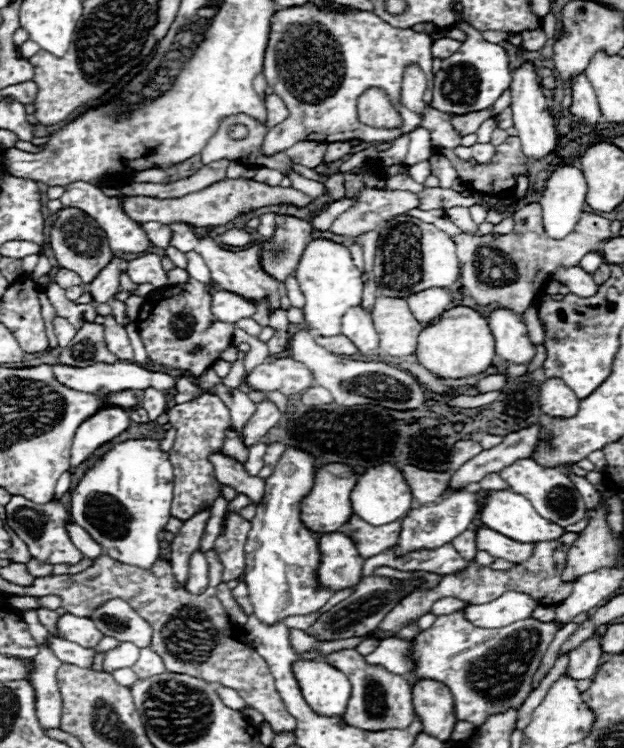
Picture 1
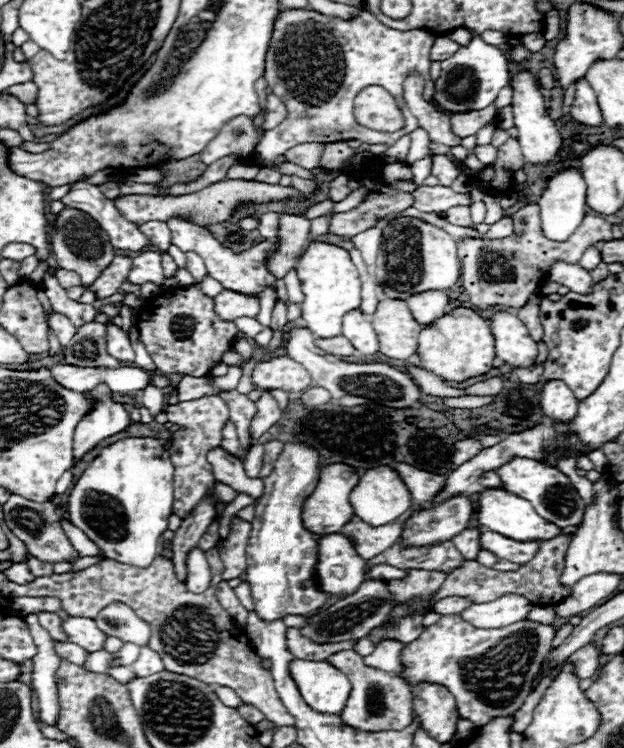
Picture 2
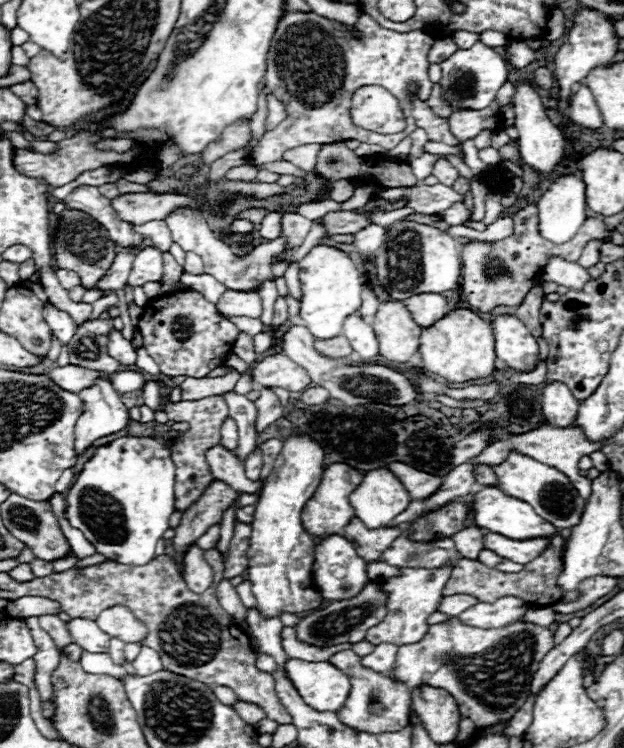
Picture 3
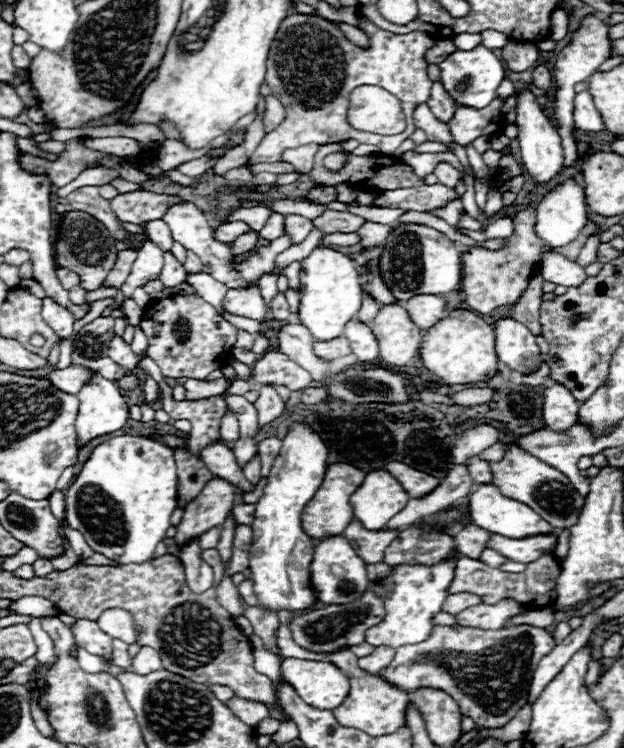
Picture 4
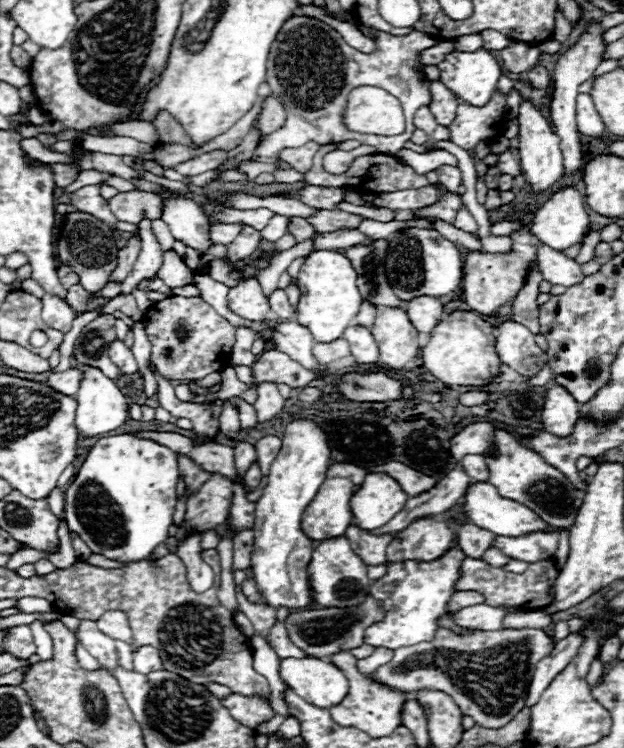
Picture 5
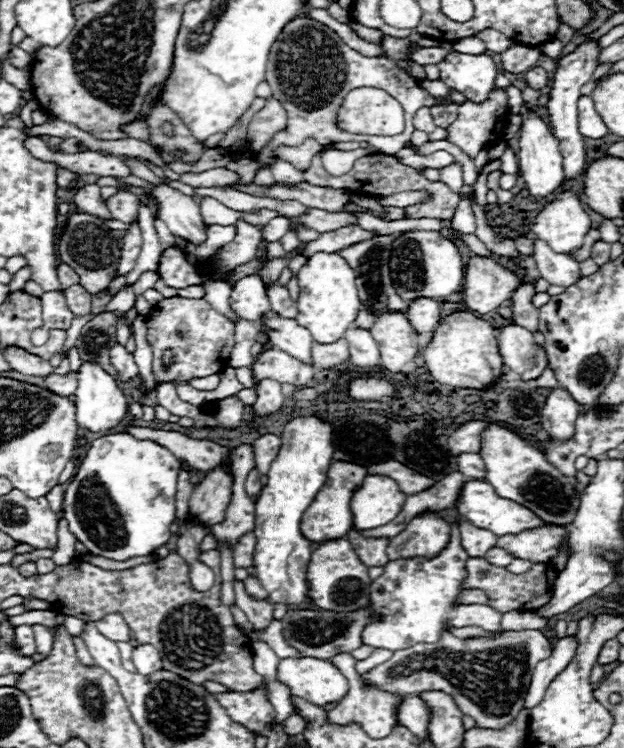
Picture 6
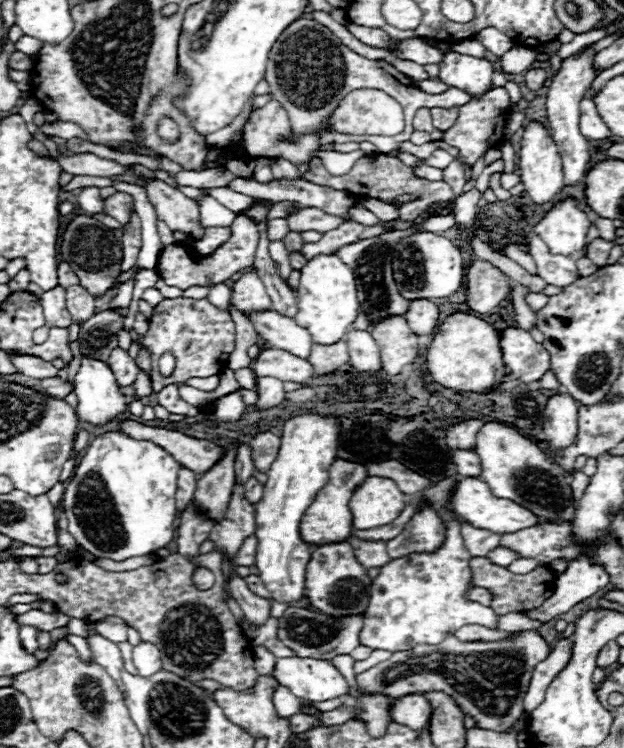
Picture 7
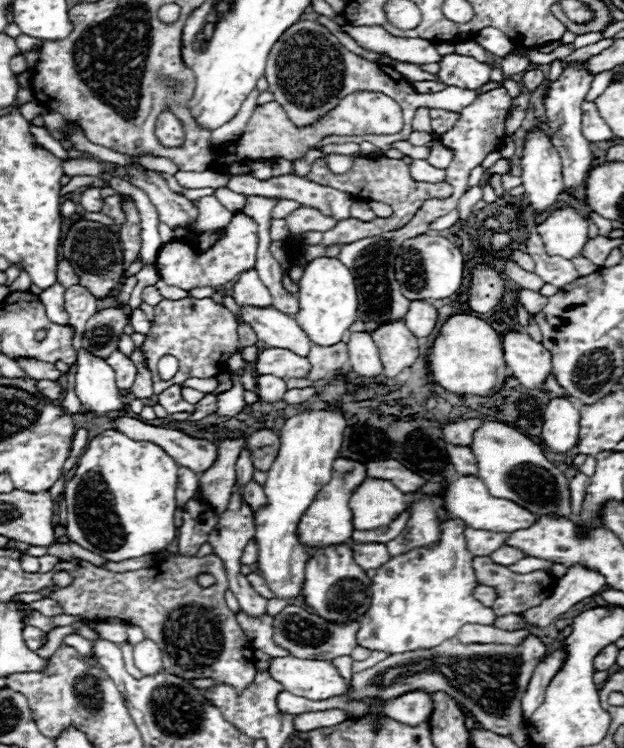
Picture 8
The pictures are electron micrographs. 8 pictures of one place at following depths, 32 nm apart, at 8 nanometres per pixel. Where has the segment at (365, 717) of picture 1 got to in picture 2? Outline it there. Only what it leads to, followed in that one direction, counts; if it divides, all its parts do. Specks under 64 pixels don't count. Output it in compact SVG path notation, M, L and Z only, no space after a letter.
M354 650L336 652L326 662L342 670L352 684L350 698L346 700L344 710L338 714L344 724L364 732L380 732L380 730L402 730L414 720L412 692L410 692L410 686L400 676L364 666L362 658Z

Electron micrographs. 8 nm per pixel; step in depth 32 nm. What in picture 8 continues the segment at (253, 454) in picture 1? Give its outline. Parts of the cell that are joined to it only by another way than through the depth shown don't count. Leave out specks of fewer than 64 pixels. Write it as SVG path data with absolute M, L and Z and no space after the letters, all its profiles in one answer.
M252 480L252 482L244 488L244 502L252 508L252 512L258 512L264 504L268 504L266 494L264 494L264 488Z

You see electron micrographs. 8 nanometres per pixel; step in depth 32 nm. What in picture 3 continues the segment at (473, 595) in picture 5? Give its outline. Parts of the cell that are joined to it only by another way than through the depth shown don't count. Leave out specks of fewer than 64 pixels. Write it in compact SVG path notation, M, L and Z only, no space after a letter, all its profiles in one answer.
M446 596L440 602L440 608L438 610L444 612L444 614L450 614L450 616L458 616L468 606L474 606L474 604L478 604L478 600L474 596Z

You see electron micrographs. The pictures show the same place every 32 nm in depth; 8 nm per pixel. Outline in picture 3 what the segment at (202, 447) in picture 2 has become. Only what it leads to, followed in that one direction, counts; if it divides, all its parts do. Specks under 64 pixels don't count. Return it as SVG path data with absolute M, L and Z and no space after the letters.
M210 396L202 400L182 400L182 402L164 402L164 412L170 420L182 422L186 420L190 424L190 430L178 436L178 442L170 448L172 460L176 464L176 510L186 510L192 502L200 498L204 488L214 480L210 474L210 468L204 460L204 450L220 444L220 426L226 418L226 402L222 396Z

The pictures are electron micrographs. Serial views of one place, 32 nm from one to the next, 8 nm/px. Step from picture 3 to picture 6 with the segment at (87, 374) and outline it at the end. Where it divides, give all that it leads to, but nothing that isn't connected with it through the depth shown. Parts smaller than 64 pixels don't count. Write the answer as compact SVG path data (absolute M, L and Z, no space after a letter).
M52 374L44 380L42 386L48 388L50 392L56 392L58 396L70 396L76 392L76 374L68 374L68 376Z

